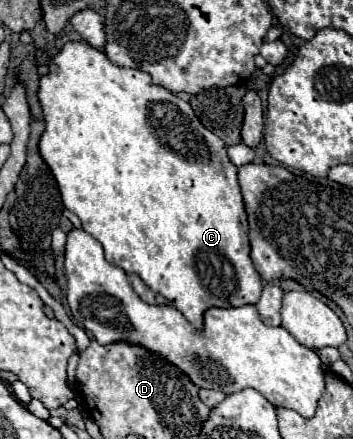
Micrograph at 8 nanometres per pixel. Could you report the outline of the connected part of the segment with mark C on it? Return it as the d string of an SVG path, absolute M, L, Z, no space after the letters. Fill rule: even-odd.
M68 41L68 43L64 43L64 47L58 51L58 55L48 63L48 73L40 79L38 99L40 99L42 111L44 111L44 133L42 133L42 137L40 137L40 145L38 145L38 149L40 149L40 157L42 157L44 163L50 167L50 171L52 171L52 175L54 175L58 187L60 187L60 195L62 195L62 203L64 203L64 207L70 209L70 211L74 211L74 213L80 217L80 221L82 221L82 229L84 229L86 233L90 233L96 241L102 243L102 247L104 247L104 255L106 255L106 261L108 261L108 263L112 263L112 265L124 269L126 273L138 273L138 275L142 277L142 281L144 281L152 291L164 295L164 297L166 297L166 299L168 299L168 301L170 301L170 303L172 303L172 305L174 305L174 307L176 307L176 309L178 309L178 311L190 321L190 325L196 327L196 329L202 327L202 315L204 315L204 311L206 311L208 307L238 307L238 305L246 305L246 303L256 303L256 301L260 299L262 279L260 279L260 275L258 275L258 271L254 269L252 259L250 259L248 219L246 219L244 201L242 201L242 193L240 193L240 185L238 185L238 177L236 177L236 175L238 175L238 167L236 167L234 163L230 163L230 159L228 159L228 155L226 155L226 145L224 145L224 141L222 141L220 137L216 137L212 131L208 131L208 129L198 121L198 117L196 117L196 113L192 111L190 103L186 103L184 99L176 97L172 91L168 91L168 89L164 89L164 87L160 87L160 85L154 85L154 83L152 83L152 77L150 77L148 73L138 71L138 69L126 69L126 67L118 67L118 65L114 65L114 63L106 57L104 51L90 47L86 41Z

